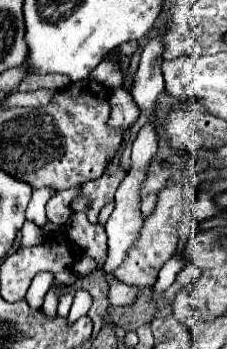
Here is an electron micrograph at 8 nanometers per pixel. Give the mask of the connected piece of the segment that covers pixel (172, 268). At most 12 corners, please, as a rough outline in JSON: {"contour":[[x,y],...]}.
{"contour":[[184,255],[172,257],[160,269],[152,291],[166,291],[186,265]]}

